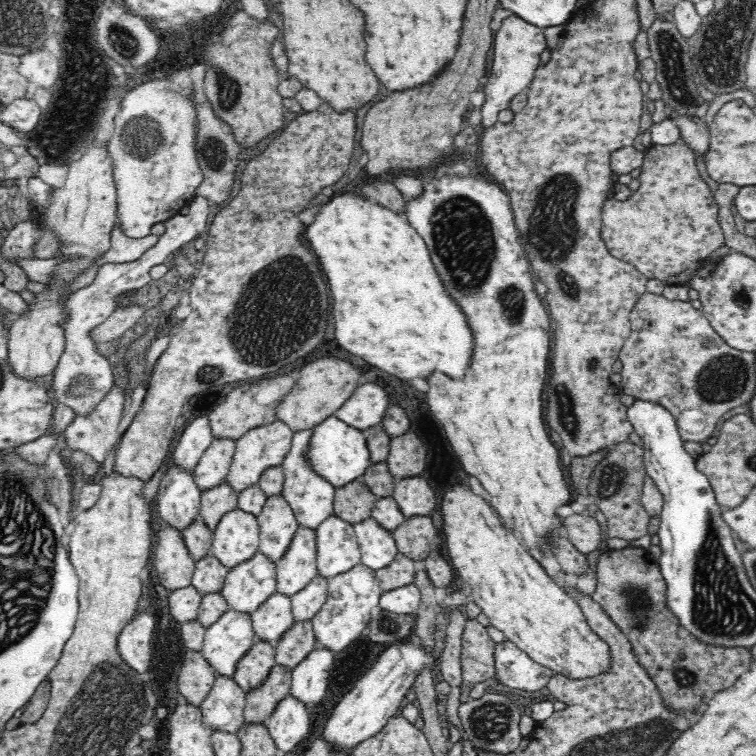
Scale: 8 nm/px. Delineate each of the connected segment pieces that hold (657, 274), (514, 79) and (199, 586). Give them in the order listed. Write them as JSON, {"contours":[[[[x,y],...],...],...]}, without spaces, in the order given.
{"contours":[[[[684,142],[672,146],[653,145],[644,152],[638,181],[640,185],[630,198],[620,201],[610,197],[602,208],[601,237],[612,256],[636,265],[649,279],[666,285],[690,283],[697,271],[705,266],[704,260],[722,248],[725,236],[718,220],[718,205],[714,192],[698,173],[694,149]]],[[[512,13],[502,21],[494,38],[490,80],[487,80],[486,88],[483,88],[485,102],[481,110],[481,124],[484,128],[496,124],[498,112],[508,108],[516,94],[523,94],[533,79],[534,71],[540,62],[540,53],[544,50],[546,50],[546,39],[544,39],[543,29],[539,26],[526,22],[516,13]]],[[[210,554],[195,563],[191,585],[202,596],[221,594],[227,574],[227,568]]]]}

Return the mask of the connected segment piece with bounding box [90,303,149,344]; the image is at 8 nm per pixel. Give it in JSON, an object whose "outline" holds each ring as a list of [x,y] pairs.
{"outline":[[[132,304],[117,308],[112,316],[107,318],[100,326],[92,330],[92,339],[97,343],[119,340],[126,330],[130,330],[136,323],[140,322],[149,308],[145,304]]]}

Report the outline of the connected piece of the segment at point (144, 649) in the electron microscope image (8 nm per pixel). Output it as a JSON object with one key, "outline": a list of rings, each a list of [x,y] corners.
{"outline":[[[148,610],[136,614],[119,634],[120,654],[134,670],[148,672],[152,662],[152,634],[156,630],[156,616]]]}

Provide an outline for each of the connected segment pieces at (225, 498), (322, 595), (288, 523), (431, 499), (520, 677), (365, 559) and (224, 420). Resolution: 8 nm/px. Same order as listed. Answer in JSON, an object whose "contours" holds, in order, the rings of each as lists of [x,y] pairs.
{"contours":[[[[222,484],[220,487],[212,490],[201,492],[201,504],[199,510],[199,519],[204,525],[210,528],[212,534],[216,531],[220,520],[224,514],[236,510],[238,495],[227,485]]],[[[316,576],[308,586],[298,592],[291,599],[291,613],[293,622],[311,622],[320,612],[328,598],[328,581]]],[[[274,496],[266,498],[257,522],[260,532],[257,552],[276,565],[281,562],[298,533],[299,525],[294,513],[282,496]]],[[[419,476],[396,481],[391,497],[405,519],[412,516],[429,516],[437,501],[436,493],[428,481]]],[[[506,639],[495,646],[495,678],[509,688],[538,692],[546,688],[555,671],[538,664]]],[[[372,517],[362,520],[353,528],[361,550],[361,563],[372,571],[390,566],[399,553],[390,531],[380,528]]],[[[280,375],[280,378],[262,380],[253,384],[236,387],[226,399],[216,406],[207,417],[212,436],[215,439],[238,440],[246,432],[254,428],[264,427],[273,424],[276,420],[276,408],[282,400],[291,392],[296,381],[288,375]]]]}

